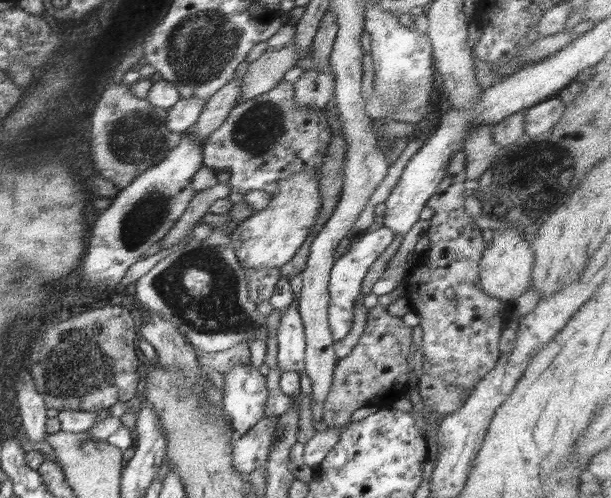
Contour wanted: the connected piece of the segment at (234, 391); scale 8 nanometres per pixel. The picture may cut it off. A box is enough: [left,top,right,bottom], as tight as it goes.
[222,364,266,437]

